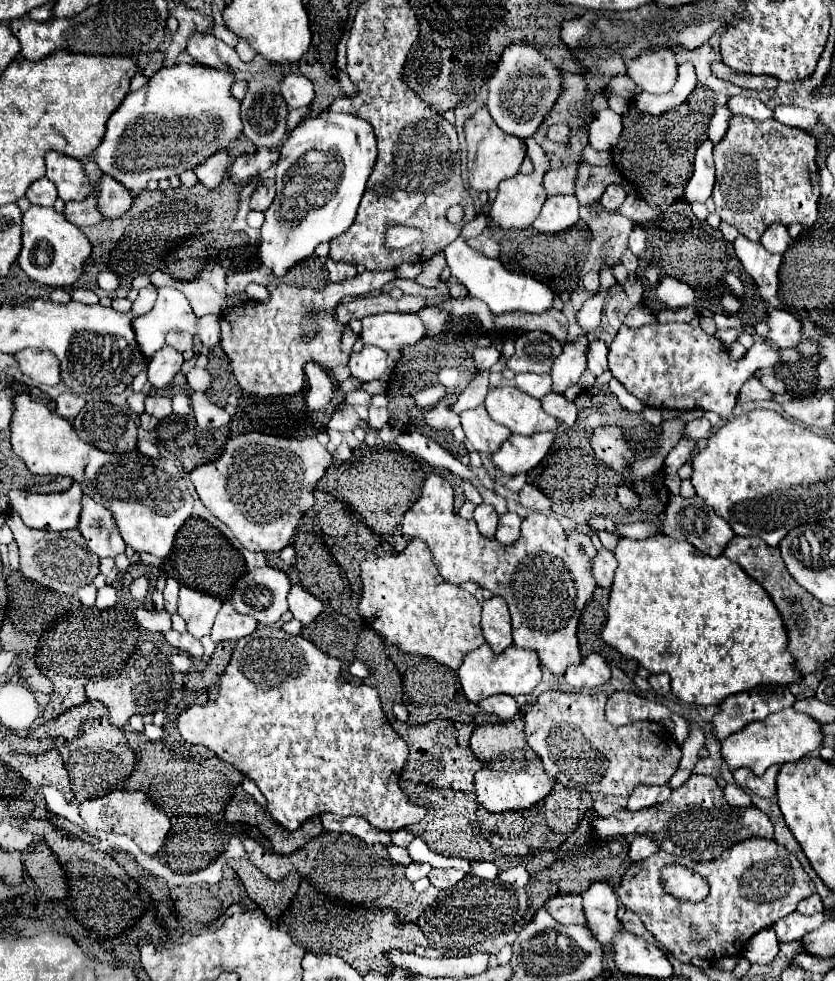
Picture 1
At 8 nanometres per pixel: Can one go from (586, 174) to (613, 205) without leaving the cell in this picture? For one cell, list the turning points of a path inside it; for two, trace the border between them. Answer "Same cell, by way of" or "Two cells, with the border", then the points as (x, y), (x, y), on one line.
Two cells, with the border (600, 200), (602, 194), (604, 193), (604, 190), (607, 188), (607, 185), (610, 185), (611, 183), (621, 184)

